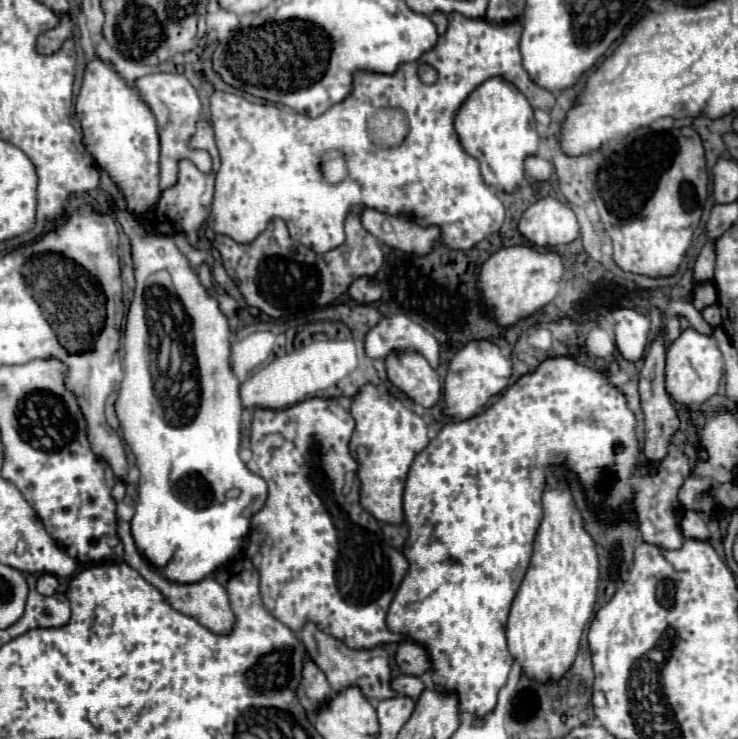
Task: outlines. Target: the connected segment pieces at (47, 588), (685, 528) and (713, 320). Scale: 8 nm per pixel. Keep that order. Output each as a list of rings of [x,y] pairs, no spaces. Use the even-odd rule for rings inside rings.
[[[42,575],[38,579],[38,591],[42,595],[52,595],[56,591],[56,587],[58,587],[58,579],[54,575]]]
[[[686,513],[682,517],[680,529],[686,539],[700,539],[700,535],[702,535],[704,541],[710,541],[710,531],[698,513]]]
[[[710,305],[702,311],[702,317],[712,325],[712,327],[718,327],[722,323],[722,317],[720,317],[720,307],[718,305]]]

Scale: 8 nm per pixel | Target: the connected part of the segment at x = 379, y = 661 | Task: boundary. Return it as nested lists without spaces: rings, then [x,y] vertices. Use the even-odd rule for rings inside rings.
[[[306,623],[300,639],[306,645],[310,659],[322,669],[322,673],[326,675],[328,683],[332,685],[332,689],[336,693],[346,689],[346,687],[358,687],[368,701],[382,701],[382,699],[396,697],[396,693],[390,687],[390,671],[392,669],[390,669],[388,653],[384,647],[352,651],[342,641],[338,641],[336,637],[322,633],[314,623]]]

